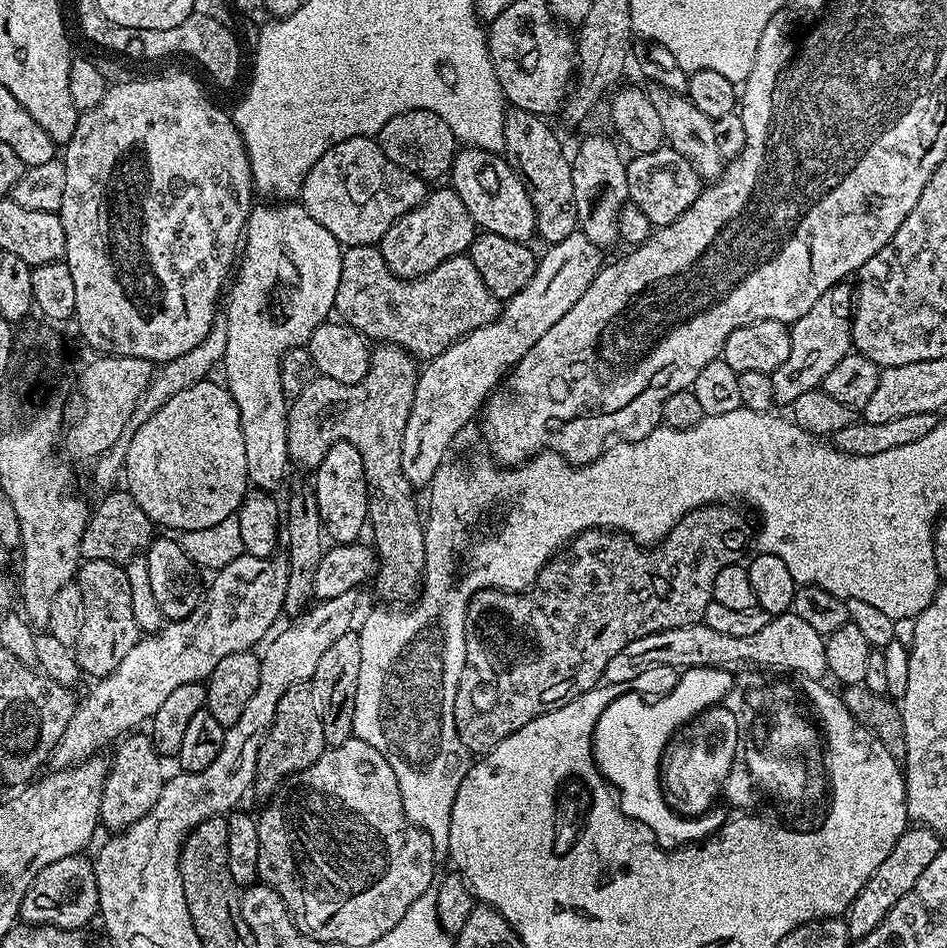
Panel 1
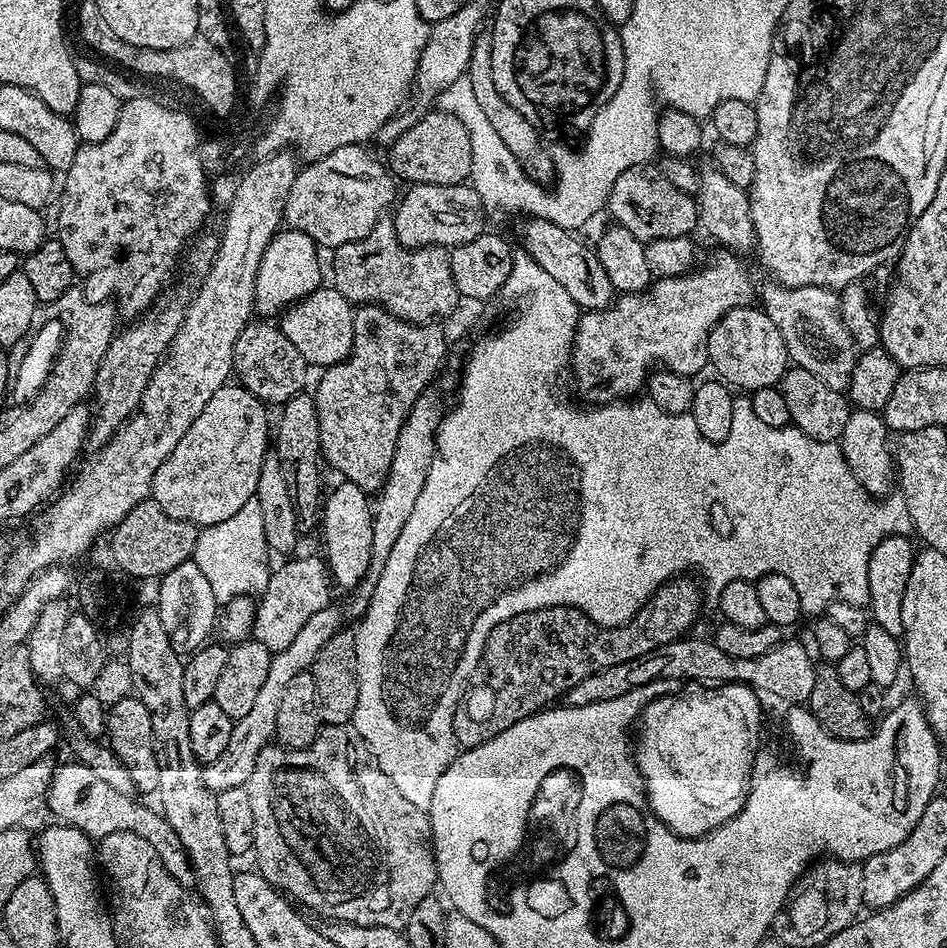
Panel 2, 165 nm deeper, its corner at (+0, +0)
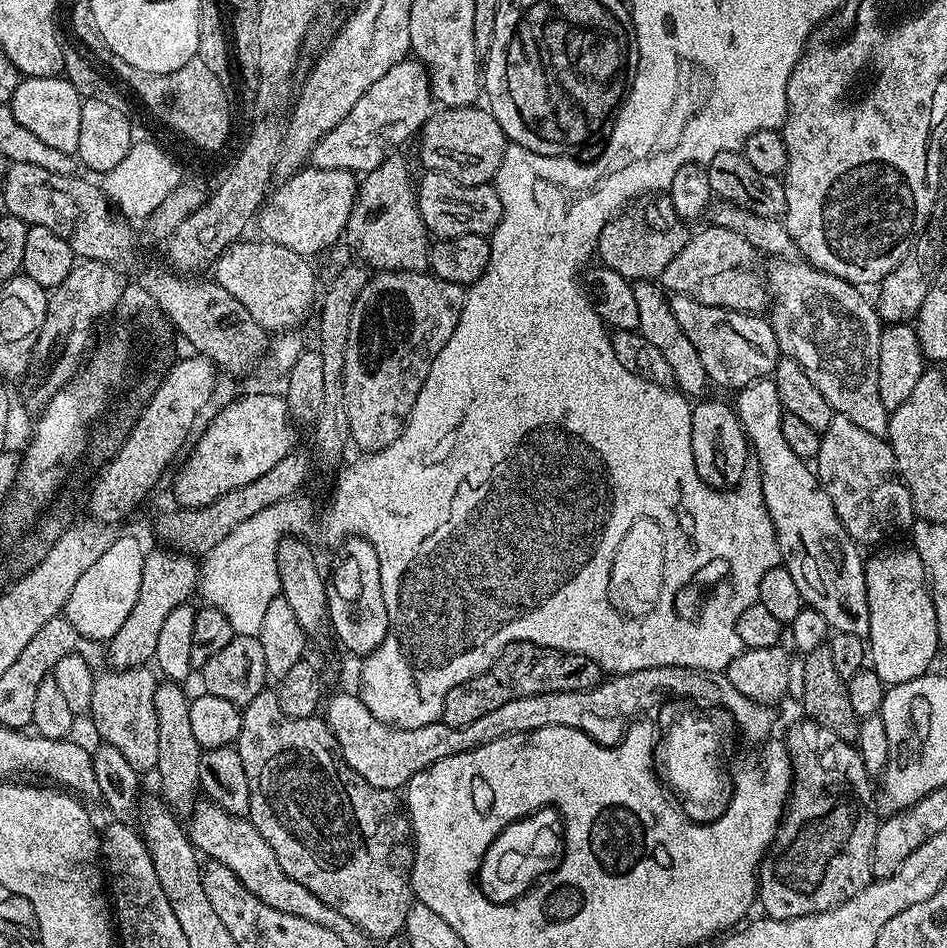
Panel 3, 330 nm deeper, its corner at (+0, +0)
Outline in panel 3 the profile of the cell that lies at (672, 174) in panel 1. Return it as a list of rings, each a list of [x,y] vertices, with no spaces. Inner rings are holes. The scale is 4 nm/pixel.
[[[649,194],[632,201],[621,210],[606,226],[596,241],[596,252],[603,267],[622,274],[630,281],[655,281],[670,266],[674,254],[682,250],[690,232],[685,221],[674,210],[671,200],[664,194]]]

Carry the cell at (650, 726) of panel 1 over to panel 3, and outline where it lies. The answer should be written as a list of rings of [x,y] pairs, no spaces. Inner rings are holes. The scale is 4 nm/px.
[[[672,698],[659,709],[658,728],[662,733],[662,752],[663,748],[665,752],[663,775],[666,777],[667,787],[691,820],[697,820],[700,824],[712,823],[728,809],[732,797],[732,773],[729,765],[724,765],[724,731],[730,728],[728,713],[720,708],[709,708]]]

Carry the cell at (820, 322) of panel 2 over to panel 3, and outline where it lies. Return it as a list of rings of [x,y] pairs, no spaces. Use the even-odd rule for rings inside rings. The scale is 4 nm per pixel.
[[[777,259],[775,262],[772,262],[772,265],[767,265],[766,283],[771,296],[770,313],[772,312],[772,316],[770,315],[770,323],[776,335],[776,341],[778,342],[781,353],[790,357],[794,362],[798,362],[798,366],[802,366],[802,370],[806,370],[806,378],[810,378],[810,382],[814,382],[814,386],[818,386],[819,392],[822,393],[822,398],[826,398],[826,402],[830,402],[835,415],[850,418],[850,422],[854,422],[854,426],[862,426],[862,430],[866,430],[870,434],[881,438],[887,437],[890,409],[882,406],[882,398],[878,398],[878,345],[882,342],[882,338],[880,337],[882,321],[880,313],[874,307],[873,301],[871,299],[867,300],[860,293],[863,291],[849,280],[843,280],[829,272],[821,272],[819,268],[813,268],[807,262]]]

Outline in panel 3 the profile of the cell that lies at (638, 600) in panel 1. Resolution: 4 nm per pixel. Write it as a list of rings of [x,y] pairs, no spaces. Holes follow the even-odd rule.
[[[517,640],[515,644],[507,644],[500,651],[499,658],[492,663],[490,670],[454,686],[454,690],[446,694],[442,720],[451,728],[466,726],[466,722],[475,722],[477,718],[482,718],[482,714],[495,710],[497,706],[514,702],[514,698],[543,692],[586,690],[596,687],[601,679],[600,667],[582,654],[562,652],[558,648],[543,648],[528,640]]]

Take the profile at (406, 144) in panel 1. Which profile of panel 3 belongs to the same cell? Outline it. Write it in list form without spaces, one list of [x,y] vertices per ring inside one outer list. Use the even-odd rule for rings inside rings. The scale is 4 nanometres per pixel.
[[[484,106],[444,108],[433,111],[418,133],[420,160],[430,172],[441,172],[454,182],[466,186],[478,186],[495,181],[498,166],[502,166],[502,154],[510,143],[502,126]]]

